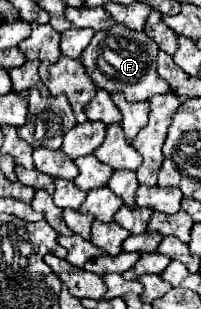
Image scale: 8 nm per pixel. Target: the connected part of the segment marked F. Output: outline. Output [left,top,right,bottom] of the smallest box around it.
[80,24,170,102]

